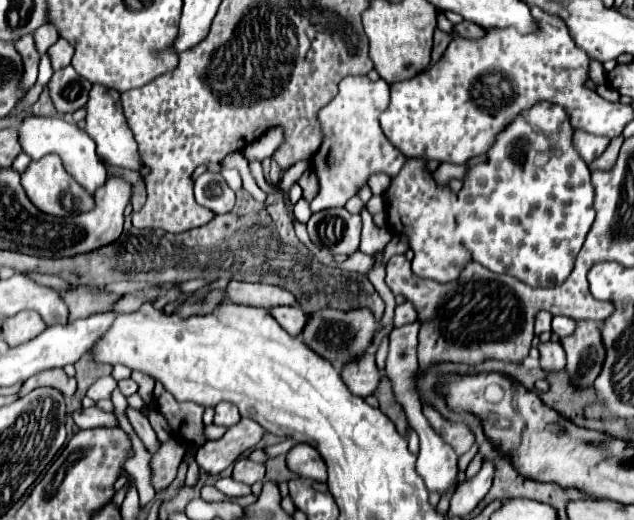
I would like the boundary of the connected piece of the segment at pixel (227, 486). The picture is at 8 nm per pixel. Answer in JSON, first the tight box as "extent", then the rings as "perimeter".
{"extent":[215,477,251,497],"perimeter":[[[227,477],[227,479],[219,479],[217,483],[215,483],[215,487],[221,491],[221,493],[225,493],[227,497],[243,497],[243,495],[249,495],[251,493],[251,487],[249,485],[241,485],[241,483],[237,483],[237,481],[233,481],[231,477]]]}

